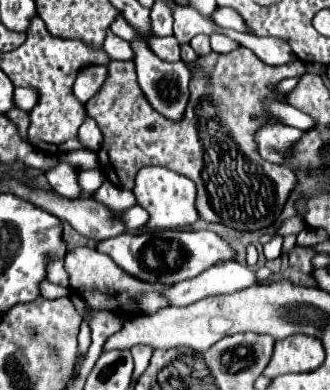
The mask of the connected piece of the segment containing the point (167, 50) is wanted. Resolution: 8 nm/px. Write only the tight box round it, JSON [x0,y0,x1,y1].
[148,37,182,63]

